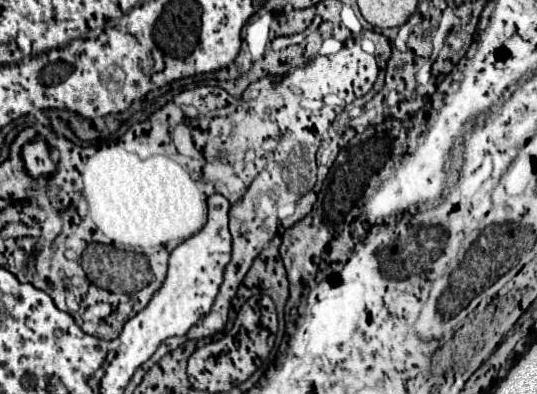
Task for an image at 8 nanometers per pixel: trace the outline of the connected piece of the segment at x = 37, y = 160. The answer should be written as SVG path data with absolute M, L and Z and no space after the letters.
M41 134L23 144L21 160L25 164L27 176L33 180L51 178L57 170L57 162L53 160L53 146L49 146L49 142Z

